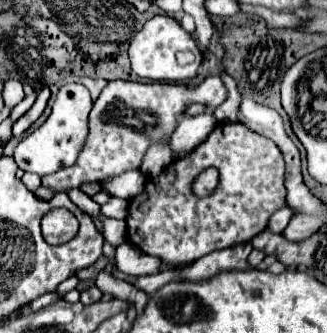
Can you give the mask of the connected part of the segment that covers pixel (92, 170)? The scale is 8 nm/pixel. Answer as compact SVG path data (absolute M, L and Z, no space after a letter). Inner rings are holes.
M207 77L195 89L173 83L133 83L109 81L89 113L89 133L75 165L43 177L43 185L55 191L79 187L83 181L101 181L129 169L139 169L149 143L169 137L189 103L217 109L227 99L227 87L221 77Z

